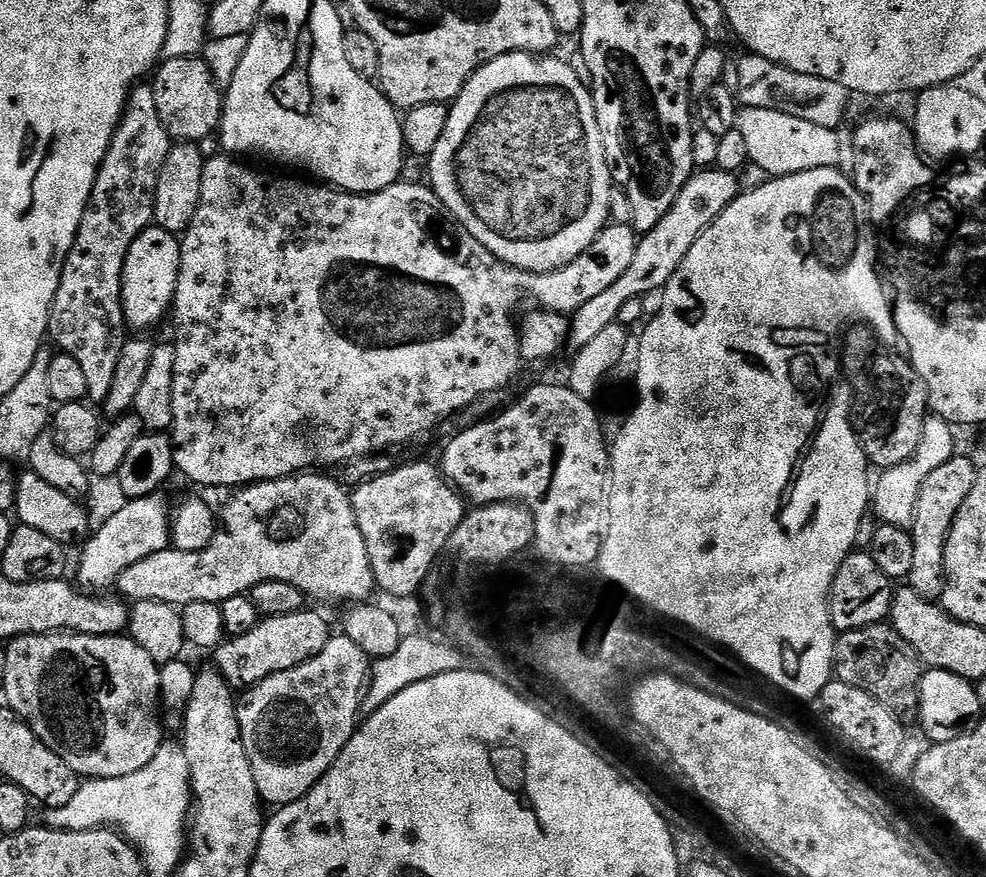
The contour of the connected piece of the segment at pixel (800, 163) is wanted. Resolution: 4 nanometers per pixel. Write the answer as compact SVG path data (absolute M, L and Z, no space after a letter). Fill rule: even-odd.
M741 107L737 111L736 128L749 147L750 162L771 177L788 176L810 169L835 168L841 165L842 142L835 129L817 126L781 111Z

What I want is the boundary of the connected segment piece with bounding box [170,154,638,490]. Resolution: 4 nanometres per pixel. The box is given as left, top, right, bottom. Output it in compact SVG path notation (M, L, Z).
M228 154L220 156L209 155L204 162L202 170L202 198L198 202L198 214L194 214L194 222L182 234L180 242L180 270L178 272L178 286L176 287L176 299L172 301L172 311L170 320L176 323L176 340L174 339L174 422L170 429L172 437L172 449L174 450L174 460L176 462L176 472L184 475L186 479L193 480L196 484L201 484L204 488L232 488L239 490L249 484L260 484L264 480L281 480L287 476L307 473L309 470L332 470L335 464L347 466L354 460L371 458L377 454L387 453L387 448L400 448L403 444L412 444L419 436L428 436L439 424L447 422L451 416L456 416L459 412L467 410L471 404L479 402L483 396L492 396L495 392L500 392L503 388L508 388L516 380L516 375L520 372L522 357L520 354L520 333L517 321L512 321L512 315L519 308L523 310L543 310L545 312L563 312L565 314L575 314L586 302L592 298L598 298L598 294L603 294L626 274L630 262L634 262L636 245L638 243L638 233L631 224L609 223L594 238L594 242L574 262L570 262L565 268L559 268L553 272L524 272L521 268L512 268L495 258L489 259L489 264L478 265L463 264L456 256L447 256L440 249L438 241L432 237L432 216L445 211L444 203L435 199L431 191L426 190L424 184L409 184L407 182L397 182L391 184L386 190L372 192L369 196L360 196L357 192L342 192L339 188L325 186L320 182L309 182L304 180L291 180L288 176L271 176L268 172L255 172L252 168L247 168L247 163L233 158Z

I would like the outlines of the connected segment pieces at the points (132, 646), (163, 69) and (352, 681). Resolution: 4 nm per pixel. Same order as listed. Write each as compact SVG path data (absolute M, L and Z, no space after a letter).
M47 632L37 636L17 636L6 648L6 682L2 686L2 692L8 699L5 700L7 707L14 709L16 715L31 726L34 734L38 734L38 738L42 738L42 742L46 742L46 746L50 746L50 750L54 750L54 754L58 754L58 758L62 758L62 762L66 762L66 766L70 766L70 770L74 770L81 778L122 778L126 774L142 770L142 766L150 766L158 750L166 743L164 724L160 721L160 670L161 665L156 664L154 658L150 658L150 654L146 654L146 650L142 650L142 646L138 646L138 642L134 642L127 634L87 636L81 632Z
M195 56L165 59L155 69L150 87L154 90L154 103L158 106L158 118L162 118L162 126L166 126L166 134L171 140L199 145L200 140L206 139L207 136L217 135L220 120L224 117L225 93L221 85L216 83L214 74L210 74L210 66L206 66L204 59Z
M337 634L305 664L282 670L243 693L236 709L240 741L246 746L250 770L254 770L254 786L258 786L258 794L265 805L283 806L301 800L328 773L357 730L362 716L364 689L368 687L369 679L370 658L362 646L350 642L346 635Z

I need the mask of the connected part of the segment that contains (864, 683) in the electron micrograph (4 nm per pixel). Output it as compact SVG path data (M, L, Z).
M885 622L839 633L836 642L835 679L866 690L874 698L878 698L878 702L882 702L897 714L915 713L919 709L920 683L925 671L926 665L920 661L920 655L916 653L914 646L910 646L910 642L906 642L906 638L902 638L902 634L898 634L898 630L894 630L891 623Z

